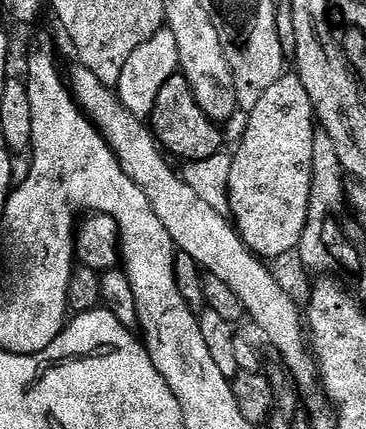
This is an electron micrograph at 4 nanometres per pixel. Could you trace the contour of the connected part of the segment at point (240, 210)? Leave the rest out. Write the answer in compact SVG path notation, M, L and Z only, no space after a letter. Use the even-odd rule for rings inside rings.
M284 74L276 82L272 82L272 86L268 86L268 90L264 90L264 95L260 98L260 102L256 102L249 109L250 117L246 120L246 133L242 136L242 141L238 144L238 149L232 152L233 160L231 162L231 177L228 178L227 190L230 193L230 211L232 223L238 229L238 236L243 240L259 258L267 258L266 256L286 256L295 251L300 242L300 234L304 234L304 222L308 222L308 198L310 197L310 183L312 182L312 142L316 131L316 121L314 119L314 107L308 98L308 90L304 90L304 82L300 82L297 74Z

